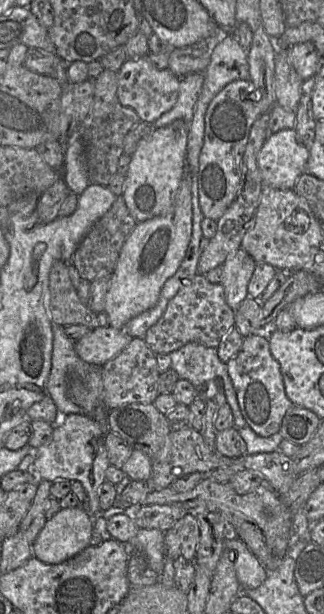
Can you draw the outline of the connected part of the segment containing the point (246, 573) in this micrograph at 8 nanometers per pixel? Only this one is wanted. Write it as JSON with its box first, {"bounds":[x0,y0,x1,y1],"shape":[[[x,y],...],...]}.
{"bounds":[223,538,267,590],"shape":[[[239,538],[224,540],[223,550],[225,548],[236,553],[234,569],[241,588],[251,590],[259,587],[266,579],[267,571],[246,544]]]}

